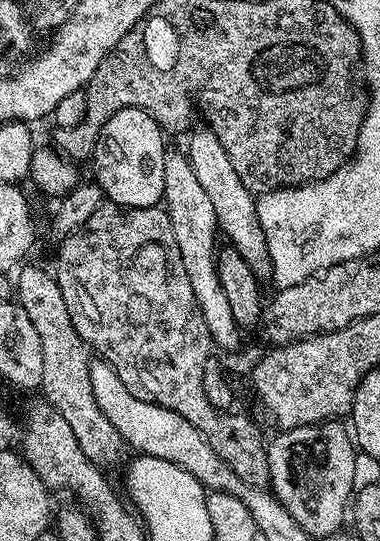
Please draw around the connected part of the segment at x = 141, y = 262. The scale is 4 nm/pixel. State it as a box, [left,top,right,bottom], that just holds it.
[56,203,270,489]

